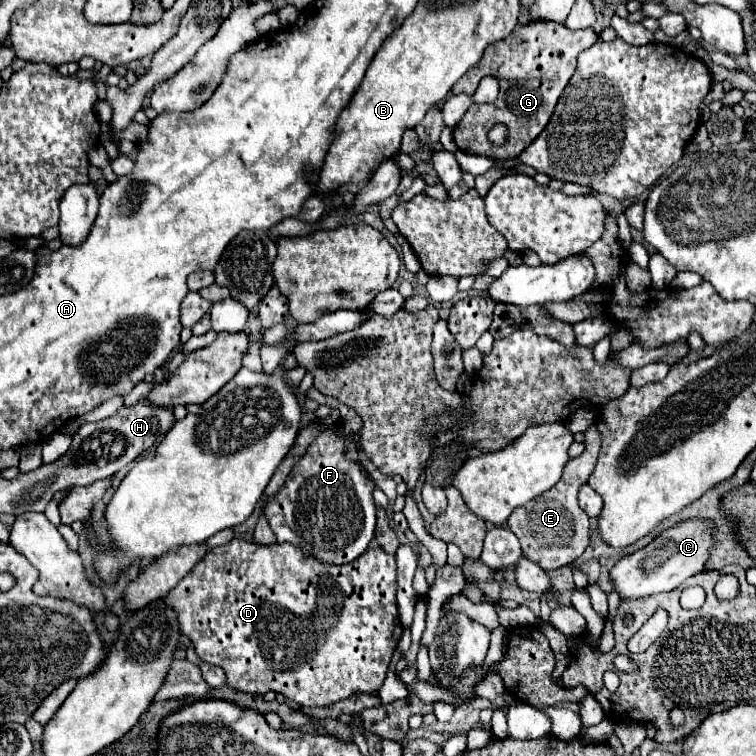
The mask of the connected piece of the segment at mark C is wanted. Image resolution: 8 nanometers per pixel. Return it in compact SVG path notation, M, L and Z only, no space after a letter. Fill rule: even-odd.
M687 519L671 529L661 531L659 537L655 537L649 545L617 561L617 565L611 571L613 587L619 591L621 599L639 599L677 589L689 577L703 571L705 563L709 561L709 553L713 549L713 529L715 527L709 521Z

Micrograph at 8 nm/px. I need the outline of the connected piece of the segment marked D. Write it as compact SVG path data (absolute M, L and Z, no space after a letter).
M233 539L227 545L207 551L207 543L199 543L199 547L179 547L179 551L171 551L171 555L149 563L143 573L127 585L123 593L125 609L141 609L177 585L167 595L167 605L177 611L183 635L193 641L201 661L223 667L227 685L237 691L255 695L275 691L301 707L325 707L353 693L379 691L403 633L395 599L395 555L383 549L367 549L355 563L327 565L303 555L303 551L291 543L259 545L245 539Z

